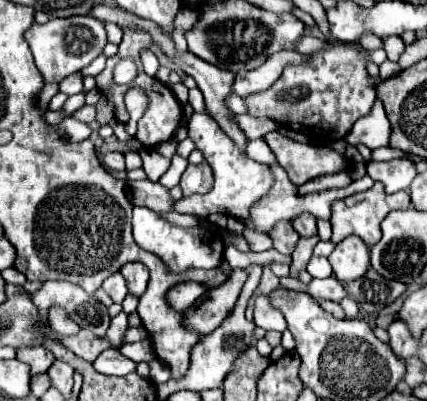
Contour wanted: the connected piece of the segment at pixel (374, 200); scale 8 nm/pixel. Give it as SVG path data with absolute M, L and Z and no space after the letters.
M374 183L372 189L368 191L360 191L360 193L354 193L346 199L338 199L332 203L332 217L330 217L330 223L332 223L332 243L340 243L342 239L346 239L348 235L358 235L364 239L364 243L368 247L376 245L380 241L380 221L394 209L408 209L410 207L410 195L406 191L398 191L398 193L392 193L388 195L382 187L382 183Z

